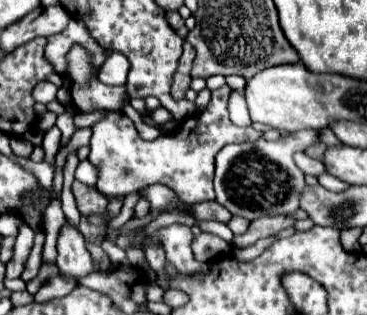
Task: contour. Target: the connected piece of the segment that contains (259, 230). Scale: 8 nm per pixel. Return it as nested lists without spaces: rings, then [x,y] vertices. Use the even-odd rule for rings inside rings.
[[[279,215],[279,217],[259,217],[259,219],[251,221],[247,233],[235,235],[235,247],[237,247],[237,249],[239,249],[239,247],[249,247],[249,245],[253,245],[257,239],[263,239],[263,237],[269,237],[269,235],[281,231],[281,229],[293,227],[293,223],[295,223],[293,219],[283,217],[283,215]]]

